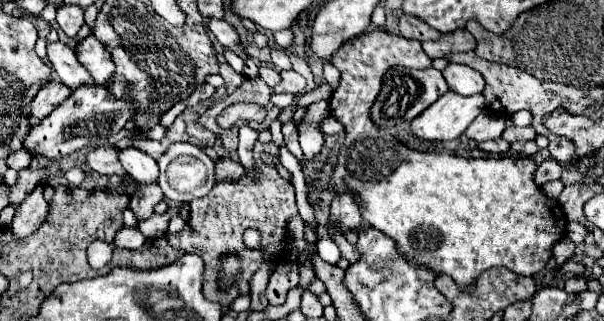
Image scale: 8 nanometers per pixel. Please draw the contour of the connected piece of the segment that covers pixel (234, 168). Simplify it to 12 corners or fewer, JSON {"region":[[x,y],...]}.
{"region":[[230,157],[216,161],[218,181],[236,181],[244,167]]}

